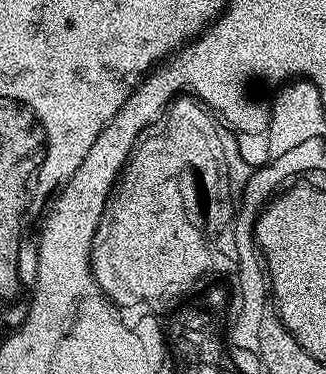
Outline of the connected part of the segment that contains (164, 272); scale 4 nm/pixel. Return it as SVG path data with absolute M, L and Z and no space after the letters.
M175 103L171 107L171 115L143 139L143 147L139 147L139 155L135 155L135 163L131 163L131 171L127 171L127 179L123 179L123 187L119 187L119 195L107 198L107 207L103 210L101 221L95 230L91 242L91 272L95 280L103 283L112 297L112 304L141 305L157 309L164 307L175 295L187 291L203 273L203 237L215 233L223 233L225 237L236 237L229 227L229 202L221 187L207 187L207 191L199 191L199 183L195 185L195 141L201 133L220 135L221 125L213 124L212 119L205 116L195 103Z

